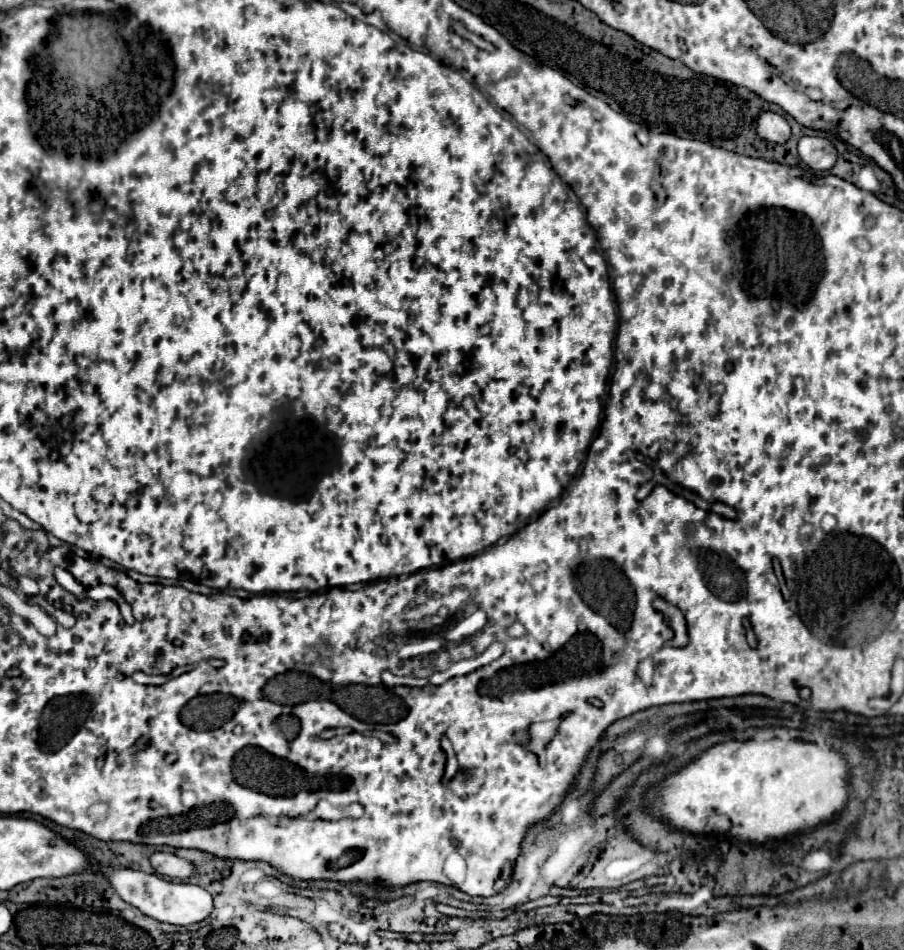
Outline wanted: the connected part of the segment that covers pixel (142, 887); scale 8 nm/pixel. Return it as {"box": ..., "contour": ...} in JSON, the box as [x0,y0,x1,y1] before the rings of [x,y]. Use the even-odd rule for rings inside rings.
{"box":[109,870,211,926],"contour":[[[109,870],[109,878],[111,878],[111,886],[117,890],[117,894],[133,904],[135,908],[139,908],[143,914],[159,920],[159,922],[167,922],[167,924],[177,924],[177,926],[189,926],[195,922],[205,920],[211,910],[211,894],[200,886],[183,883],[171,882],[163,880],[163,878],[151,878],[149,874],[137,872],[137,870]]]}

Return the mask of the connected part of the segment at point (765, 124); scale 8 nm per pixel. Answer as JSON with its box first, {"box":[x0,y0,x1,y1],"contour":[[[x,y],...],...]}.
{"box":[757,112,791,144],"contour":[[[761,112],[757,116],[757,136],[775,144],[783,144],[791,136],[791,128],[787,120],[775,112]]]}

